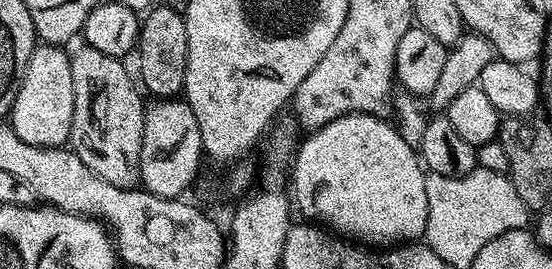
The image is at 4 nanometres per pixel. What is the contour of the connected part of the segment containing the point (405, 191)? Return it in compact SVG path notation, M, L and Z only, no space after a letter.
M350 112L347 116L329 122L324 128L314 129L307 141L298 145L293 161L293 204L296 209L304 212L308 221L338 234L351 242L363 246L374 246L386 250L392 246L409 244L418 241L427 230L427 199L425 198L425 168L416 149L405 138L401 138L398 127L394 123L386 124L379 116L366 116L364 112Z

